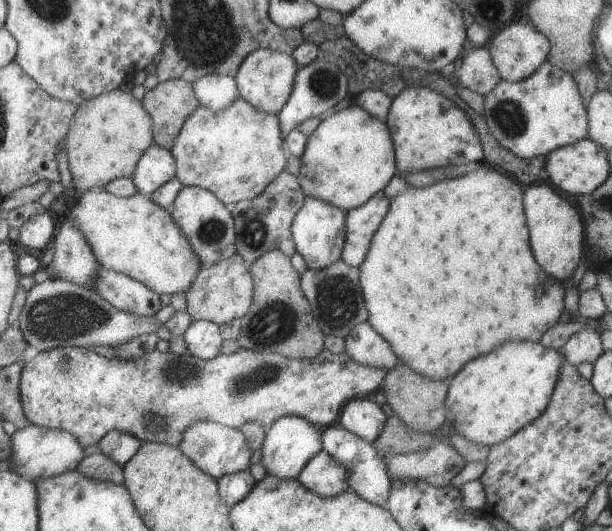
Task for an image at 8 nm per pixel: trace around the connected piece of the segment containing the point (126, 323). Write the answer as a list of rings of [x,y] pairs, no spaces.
[[[49,277],[43,283],[36,283],[27,292],[16,325],[27,343],[42,352],[66,347],[88,348],[91,345],[114,347],[136,335],[155,333],[161,329],[162,323],[155,316],[140,318],[122,312],[97,292]]]

